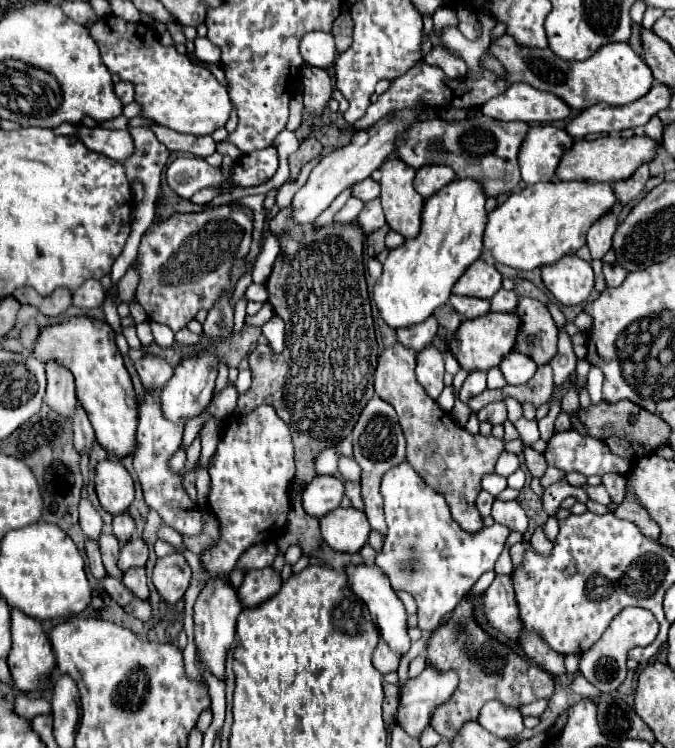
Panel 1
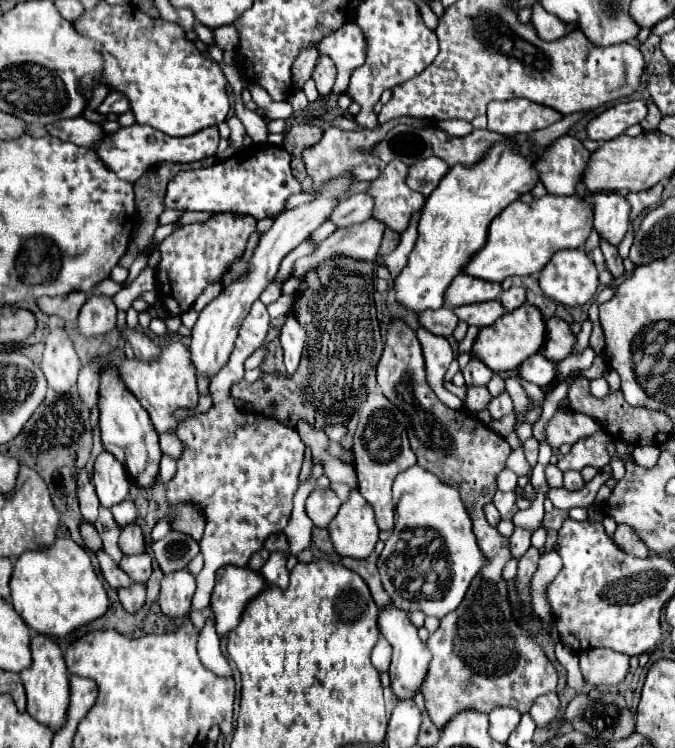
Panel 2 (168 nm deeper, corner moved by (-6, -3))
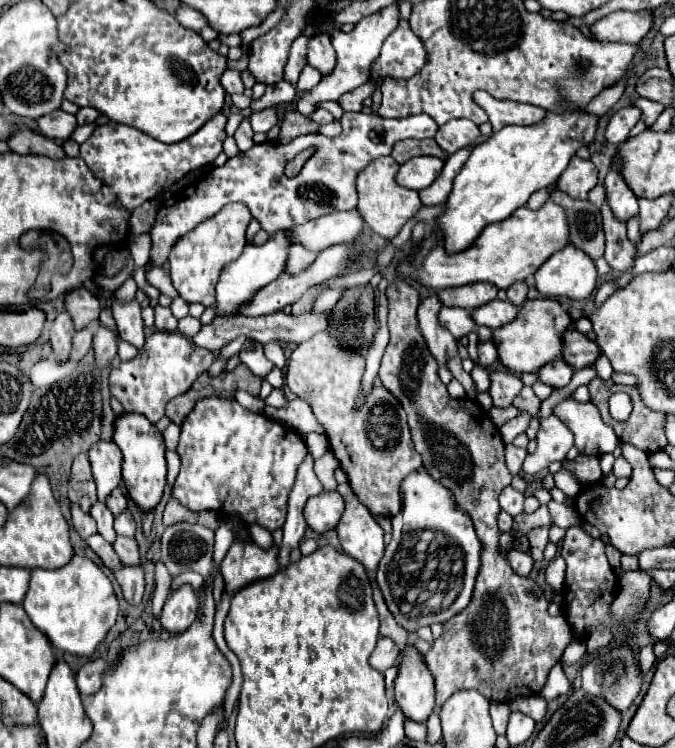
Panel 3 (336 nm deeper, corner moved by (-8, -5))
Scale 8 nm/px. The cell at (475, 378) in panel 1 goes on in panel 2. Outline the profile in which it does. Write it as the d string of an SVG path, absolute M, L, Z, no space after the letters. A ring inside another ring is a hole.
M471 357L469 365L463 369L463 377L465 377L467 385L471 385L471 383L487 385L491 375L493 375L493 371L481 359L477 359L477 357Z

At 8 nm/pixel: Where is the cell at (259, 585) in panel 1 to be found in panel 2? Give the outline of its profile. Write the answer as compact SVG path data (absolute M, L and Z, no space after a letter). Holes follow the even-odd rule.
M283 551L271 553L269 561L261 567L261 573L269 585L277 585L281 589L285 589L289 585L289 571L287 571L285 563L287 563L287 553L283 553Z

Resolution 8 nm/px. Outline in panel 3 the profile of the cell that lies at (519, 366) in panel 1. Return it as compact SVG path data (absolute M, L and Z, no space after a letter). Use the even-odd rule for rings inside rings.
M557 359L557 361L549 361L549 365L543 365L537 375L545 385L565 387L571 381L573 367L569 367L563 359Z

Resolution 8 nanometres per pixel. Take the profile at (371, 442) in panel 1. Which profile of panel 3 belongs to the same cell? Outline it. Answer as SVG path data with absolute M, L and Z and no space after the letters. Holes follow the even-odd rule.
M317 333L309 341L295 347L285 379L289 389L313 407L315 417L327 431L333 455L345 469L349 485L359 501L363 501L375 517L393 517L401 509L399 485L403 477L421 467L421 455L413 449L407 415L401 403L387 389L373 389L363 409L353 409L363 371L365 359L361 355L349 353L335 339L331 339L329 333Z

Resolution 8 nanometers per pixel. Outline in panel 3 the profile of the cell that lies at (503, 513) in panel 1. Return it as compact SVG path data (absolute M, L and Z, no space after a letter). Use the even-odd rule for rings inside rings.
M505 487L499 495L499 505L503 511L507 511L509 515L515 517L515 515L523 513L523 499L525 499L523 493L515 491L513 487Z

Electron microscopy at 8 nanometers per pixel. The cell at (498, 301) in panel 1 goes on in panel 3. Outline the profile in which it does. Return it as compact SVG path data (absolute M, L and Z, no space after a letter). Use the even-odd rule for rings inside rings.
M519 281L517 285L511 285L507 289L507 301L511 301L513 305L523 305L523 301L527 299L527 283L525 281Z

